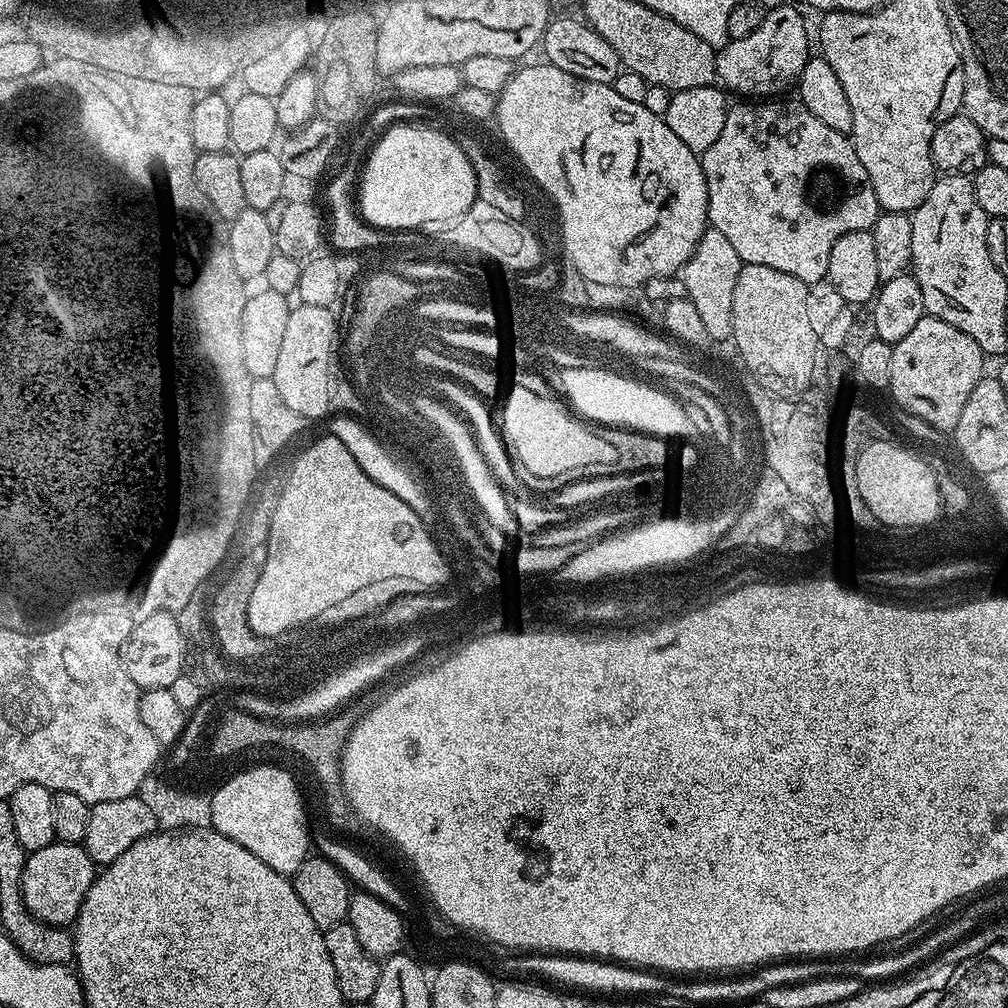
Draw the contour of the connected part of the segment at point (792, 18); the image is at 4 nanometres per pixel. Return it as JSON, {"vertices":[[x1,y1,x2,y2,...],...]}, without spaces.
{"vertices":[[780,4,765,11,758,30,746,34,746,38,729,40,717,51,716,78,729,93,737,92,740,98,776,98,799,81,809,59,808,28,803,14,788,4]]}

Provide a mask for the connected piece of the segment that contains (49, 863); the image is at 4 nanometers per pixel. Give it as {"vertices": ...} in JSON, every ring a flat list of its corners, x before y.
{"vertices":[[54,842,50,846,42,846,42,850,34,850,27,853,24,858,22,870,22,886,20,898,22,907,30,910,34,918,46,922,55,928,68,928,75,925,76,916,80,913,82,902,90,890,90,886,96,881,98,866,90,858,90,854,84,849,83,844,62,844]]}

